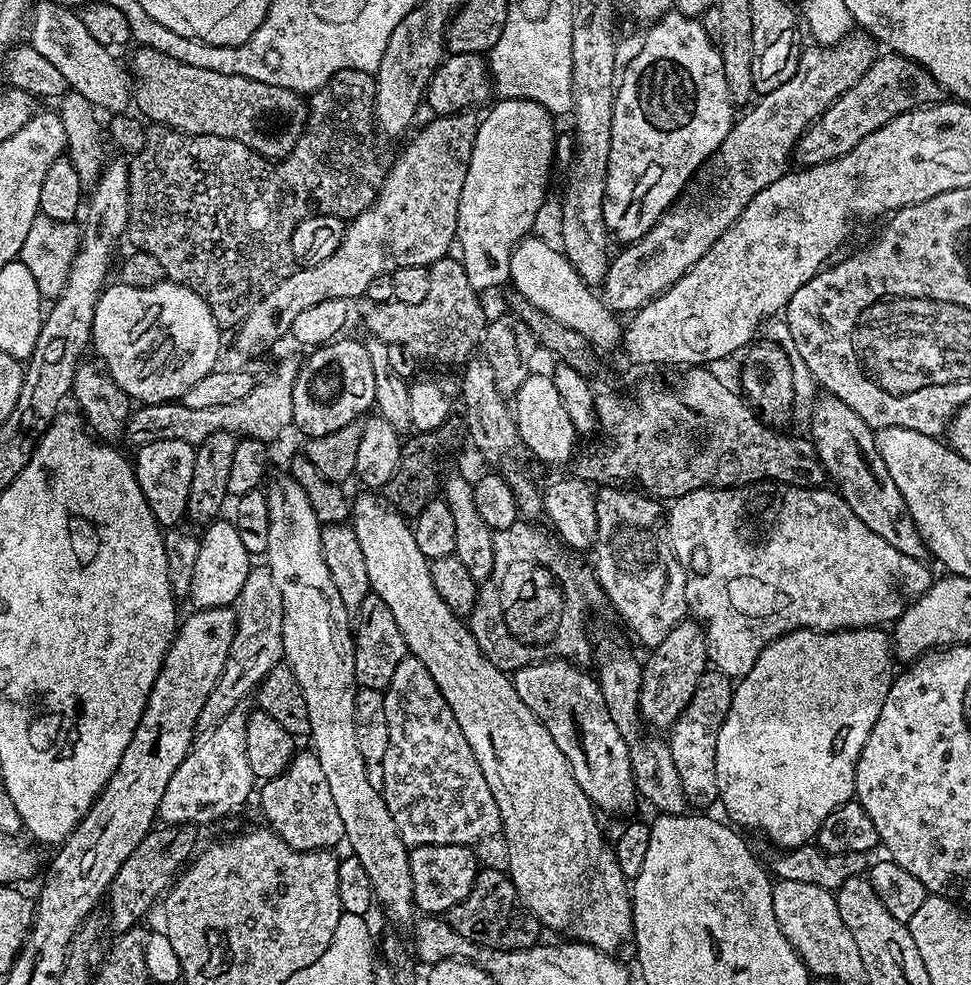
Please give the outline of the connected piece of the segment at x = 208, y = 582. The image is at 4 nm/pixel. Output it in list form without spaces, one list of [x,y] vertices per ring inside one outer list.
[[[216,518],[202,532],[198,558],[195,559],[193,582],[187,595],[196,603],[200,610],[211,608],[226,608],[235,605],[235,600],[241,599],[243,584],[250,571],[250,554],[246,546],[242,546],[242,538],[238,538],[238,530],[231,519]]]

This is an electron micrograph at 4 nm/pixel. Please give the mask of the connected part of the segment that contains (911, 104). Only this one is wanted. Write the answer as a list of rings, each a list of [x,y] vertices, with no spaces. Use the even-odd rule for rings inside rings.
[[[895,54],[887,55],[877,57],[862,78],[827,106],[824,113],[798,136],[792,154],[801,167],[820,165],[846,155],[867,134],[898,114],[921,107],[933,97],[935,81],[918,64]]]

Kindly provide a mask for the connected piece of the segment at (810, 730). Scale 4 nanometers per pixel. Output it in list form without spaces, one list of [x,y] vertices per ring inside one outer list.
[[[857,626],[842,628],[829,632],[820,632],[815,628],[793,628],[782,636],[777,636],[756,655],[746,675],[739,677],[732,693],[732,705],[728,716],[718,730],[718,746],[716,747],[716,769],[718,770],[718,800],[730,815],[736,816],[742,824],[757,824],[772,839],[773,845],[783,849],[797,848],[801,842],[808,842],[819,833],[822,822],[826,822],[826,814],[830,814],[843,801],[853,799],[856,794],[856,763],[860,757],[862,746],[866,746],[866,738],[870,730],[874,730],[874,722],[878,722],[878,714],[882,710],[882,702],[886,702],[886,694],[894,679],[892,672],[892,656],[894,644],[883,627]]]

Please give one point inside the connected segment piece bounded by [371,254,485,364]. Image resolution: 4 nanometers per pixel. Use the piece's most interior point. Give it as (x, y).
(436, 329)

